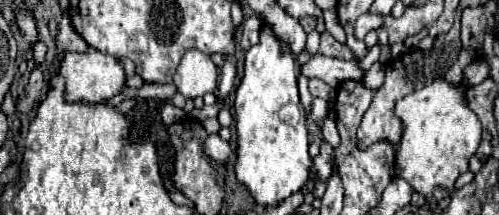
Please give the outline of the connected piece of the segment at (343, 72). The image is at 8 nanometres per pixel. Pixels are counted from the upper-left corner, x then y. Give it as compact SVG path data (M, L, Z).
M313 55L305 65L301 65L301 75L307 79L321 79L331 87L339 87L341 83L355 79L361 81L363 71L359 69L357 61L343 61L335 57L325 57L325 55Z

